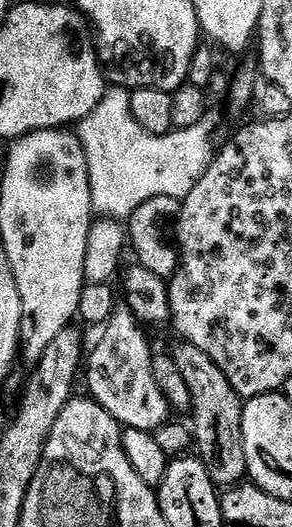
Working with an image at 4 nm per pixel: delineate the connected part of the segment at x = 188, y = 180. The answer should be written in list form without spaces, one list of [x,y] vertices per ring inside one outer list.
[[[113,86],[105,90],[102,101],[78,125],[80,144],[86,153],[86,165],[90,173],[90,197],[92,210],[97,216],[105,219],[126,221],[138,209],[138,205],[146,205],[154,197],[174,197],[184,200],[198,185],[198,181],[206,173],[214,158],[212,138],[220,127],[220,115],[216,109],[209,109],[202,121],[190,129],[181,131],[173,129],[168,135],[146,133],[138,121],[134,121],[134,113],[130,113],[130,94],[125,88]]]

